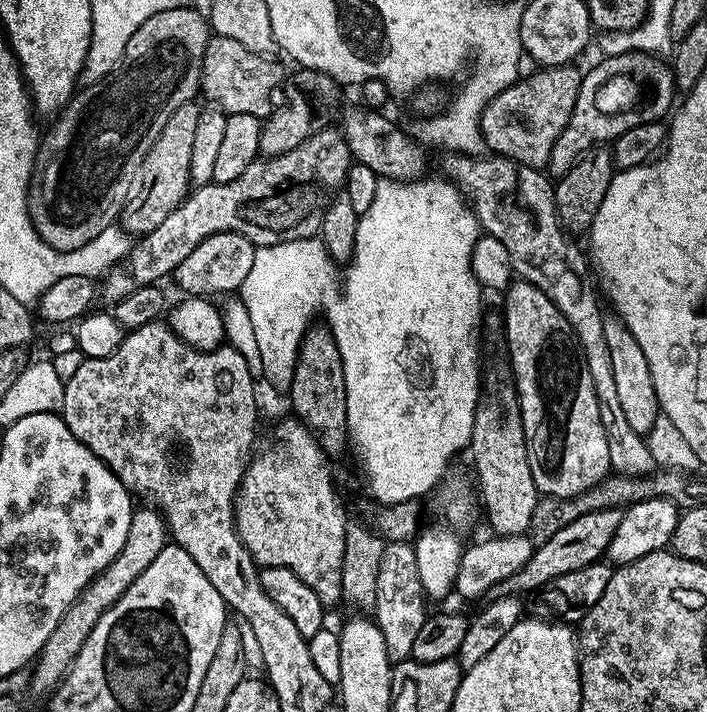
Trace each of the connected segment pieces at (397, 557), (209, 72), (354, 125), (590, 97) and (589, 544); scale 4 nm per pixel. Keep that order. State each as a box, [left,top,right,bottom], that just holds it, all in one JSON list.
[[372,541,428,663],[200,35,282,117],[338,106,425,182],[546,52,678,177],[495,508,624,597]]

